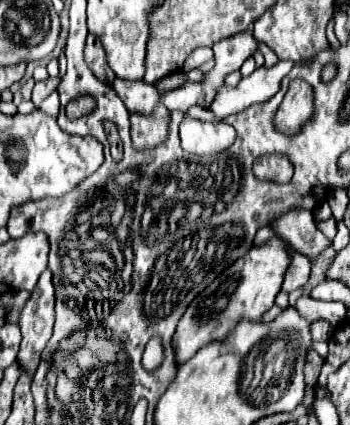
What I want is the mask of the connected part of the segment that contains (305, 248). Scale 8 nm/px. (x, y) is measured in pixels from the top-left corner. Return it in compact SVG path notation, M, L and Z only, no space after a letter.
M289 209L271 221L271 229L307 257L319 255L329 245L329 239L315 227L313 213L305 209Z

